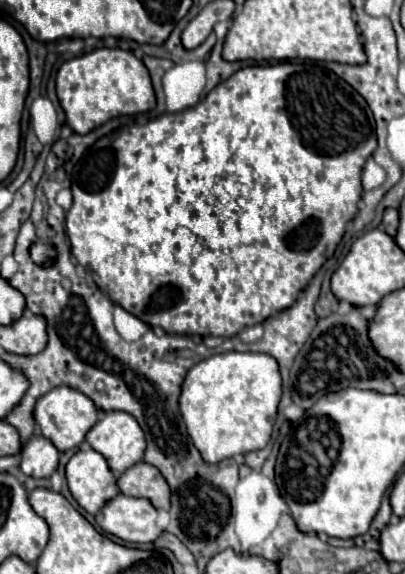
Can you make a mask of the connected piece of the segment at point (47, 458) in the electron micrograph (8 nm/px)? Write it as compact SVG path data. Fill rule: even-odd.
M34 436L20 452L20 472L30 478L48 478L58 466L60 452L42 436Z

